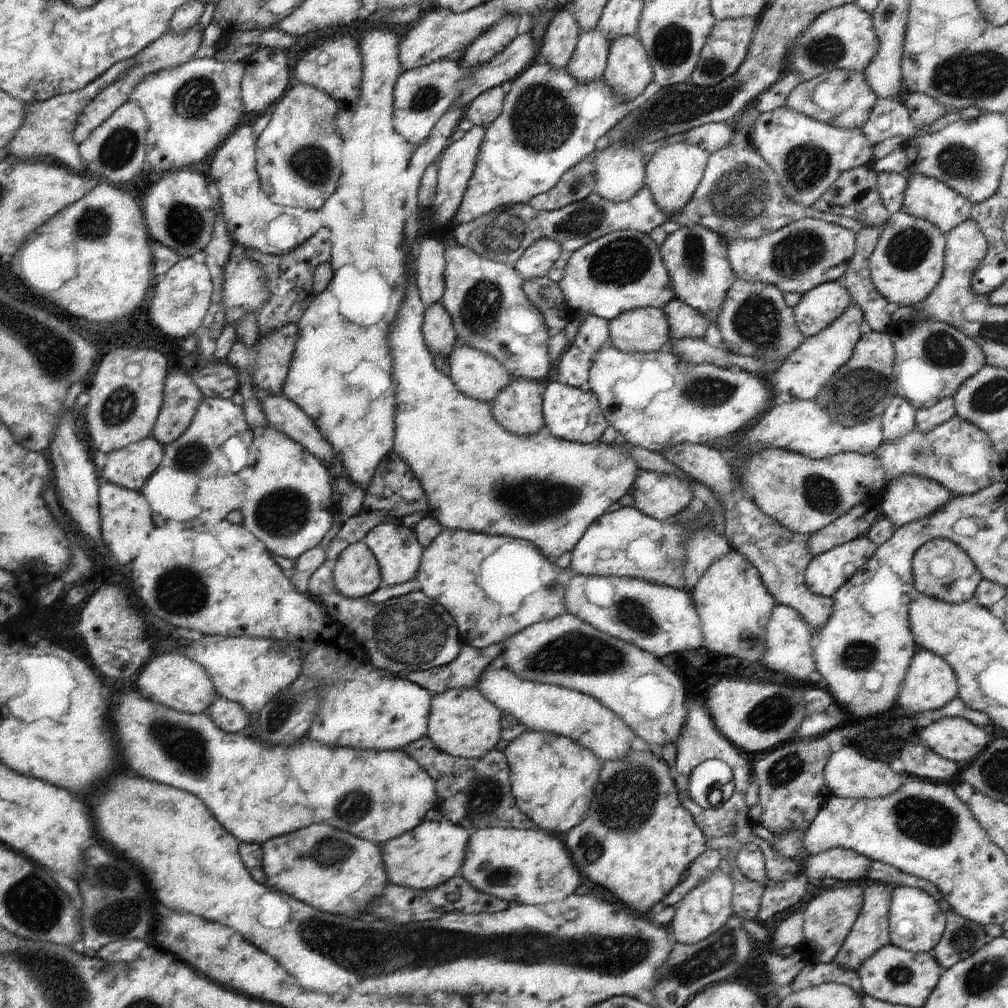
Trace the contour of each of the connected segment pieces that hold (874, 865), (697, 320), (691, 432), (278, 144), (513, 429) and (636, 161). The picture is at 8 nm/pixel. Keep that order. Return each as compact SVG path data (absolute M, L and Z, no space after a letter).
M870 862L870 870L866 874L867 882L880 882L880 884L895 884L896 887L916 887L924 892L928 892L936 902L944 903L945 897L943 894L927 880L919 879L918 877L906 874L889 864L883 862Z
M678 298L670 300L662 310L666 313L672 339L702 339L711 323Z
M609 341L602 345L592 360L586 388L598 397L600 410L610 427L618 430L628 443L657 453L664 446L708 444L727 434L736 434L772 405L760 376L712 364L684 364L684 360L675 353L625 353L616 350Z
M293 81L286 94L281 96L277 103L269 110L270 121L263 132L256 139L256 172L260 178L260 188L270 202L285 207L302 207L306 210L320 210L324 200L336 192L341 172L341 154L343 139L337 136L337 130L324 134L320 128L324 124L336 126L338 108L336 102L322 90L312 88L307 84Z
M513 378L492 403L494 420L514 436L534 436L544 428L542 392L549 381Z
M610 145L594 158L594 193L614 203L626 202L644 187L646 165L642 152Z

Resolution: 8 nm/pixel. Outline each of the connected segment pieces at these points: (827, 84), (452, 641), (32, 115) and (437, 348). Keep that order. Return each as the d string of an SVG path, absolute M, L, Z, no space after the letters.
M836 69L823 72L795 86L788 95L785 106L820 122L836 126L836 128L856 130L866 124L876 100L878 100L878 96L868 86L863 72Z
M320 566L308 580L307 593L324 607L329 618L338 622L368 654L374 668L400 673L403 670L425 671L436 668L458 658L462 650L460 634L452 615L422 591L414 591L386 602L374 604L369 596L351 599L338 594L333 570Z
M132 58L117 62L110 70L104 72L100 78L93 80L88 86L80 90L58 95L45 101L25 103L24 124L18 128L16 136L6 144L7 157L22 161L33 156L36 158L36 156L46 156L48 154L48 156L57 158L57 162L67 165L74 172L82 174L88 172L86 164L80 158L79 144L74 142L72 136L72 132L76 128L76 118L84 110L84 107L98 96L99 92L110 86L112 82L116 82L120 76L124 76L130 66L134 66Z
M441 302L425 308L421 331L430 354L449 358L458 340L450 315Z

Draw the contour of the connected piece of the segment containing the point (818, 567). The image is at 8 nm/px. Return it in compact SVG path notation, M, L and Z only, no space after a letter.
M859 536L838 548L815 556L804 572L810 592L831 597L874 556L877 546L866 536Z

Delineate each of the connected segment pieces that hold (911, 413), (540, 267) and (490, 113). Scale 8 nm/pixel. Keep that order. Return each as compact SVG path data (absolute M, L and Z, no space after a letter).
M896 395L891 399L884 414L881 414L883 442L902 438L904 434L912 432L915 429L915 414L916 410L906 398Z
M544 238L526 248L522 256L516 261L515 269L523 280L532 280L546 276L554 263L564 256L558 242Z
M501 86L483 92L470 104L467 104L464 118L470 121L473 126L486 128L496 120L497 116L500 116L505 96Z

